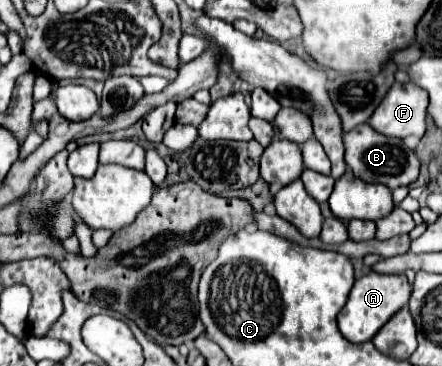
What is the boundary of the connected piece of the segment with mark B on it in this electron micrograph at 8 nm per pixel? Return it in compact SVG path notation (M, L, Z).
M363 123L353 131L345 133L343 143L345 143L345 163L351 167L355 177L367 183L381 183L387 185L389 189L397 189L411 185L419 175L419 159L415 157L415 153L401 139L391 139L381 133L375 133L375 129L371 129L369 123Z

